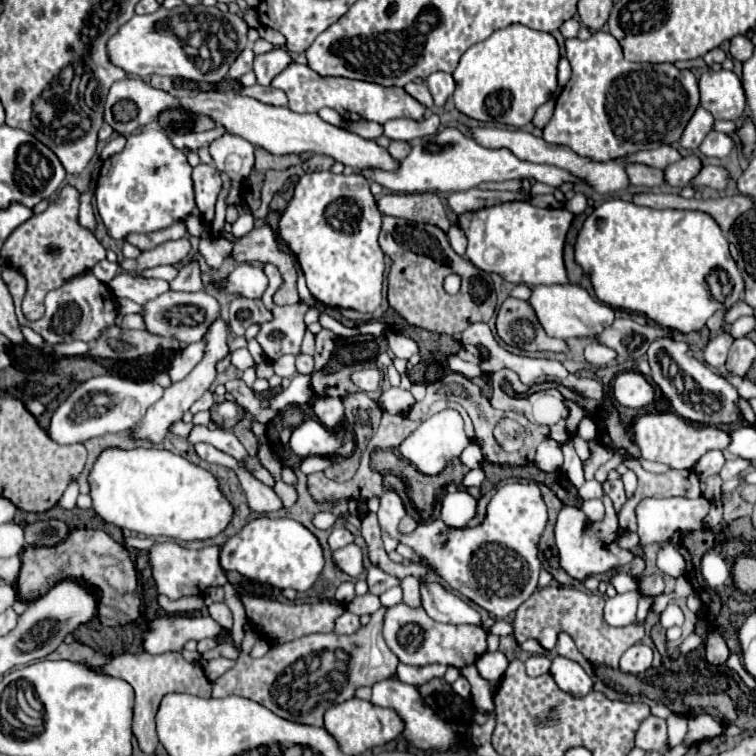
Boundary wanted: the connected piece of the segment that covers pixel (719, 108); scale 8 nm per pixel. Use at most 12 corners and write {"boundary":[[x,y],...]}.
{"boundary":[[733,71],[699,79],[701,105],[715,119],[737,121],[745,109]]}

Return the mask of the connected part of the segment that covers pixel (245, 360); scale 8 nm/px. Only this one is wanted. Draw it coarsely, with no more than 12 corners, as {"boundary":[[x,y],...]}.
{"boundary":[[247,349],[231,351],[231,363],[237,369],[253,365]]}

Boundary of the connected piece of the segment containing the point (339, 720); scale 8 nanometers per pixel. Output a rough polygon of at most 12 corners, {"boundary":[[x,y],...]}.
{"boundary":[[353,697],[325,713],[343,753],[401,737],[393,709]]}

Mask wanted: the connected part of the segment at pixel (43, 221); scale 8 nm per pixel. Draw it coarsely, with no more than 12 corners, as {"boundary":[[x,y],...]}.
{"boundary":[[63,187],[19,225],[1,257],[27,279],[23,313],[105,259],[77,223],[79,193]]}

